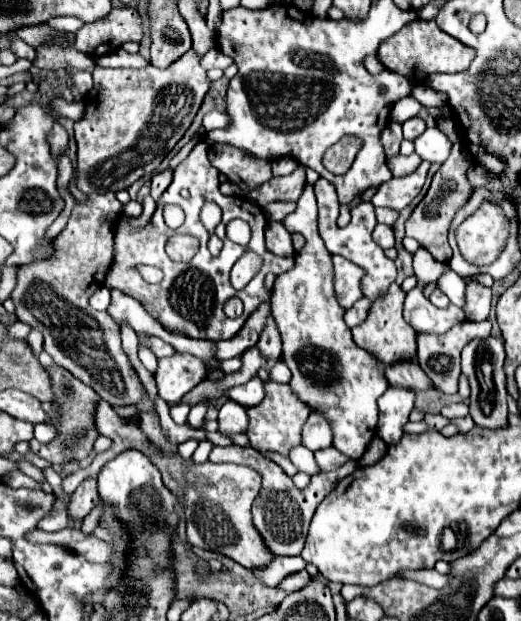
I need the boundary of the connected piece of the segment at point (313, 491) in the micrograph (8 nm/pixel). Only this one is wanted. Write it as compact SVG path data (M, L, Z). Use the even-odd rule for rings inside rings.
M215 445L211 455L209 455L211 463L237 463L237 465L247 465L253 467L255 471L261 473L263 477L263 485L259 495L253 501L253 525L259 531L259 535L263 537L263 543L267 543L267 549L275 555L275 557L283 557L283 555L299 555L303 551L305 539L307 539L307 531L309 531L309 523L311 517L317 509L317 505L327 497L327 493L335 487L335 483L345 477L351 475L357 469L357 463L347 461L343 467L335 469L335 471L321 471L315 477L311 477L309 487L305 489L297 489L291 481L291 477L271 459L267 459L263 453L259 453L257 449L251 447L239 447L239 445L231 445L231 447L219 447Z

